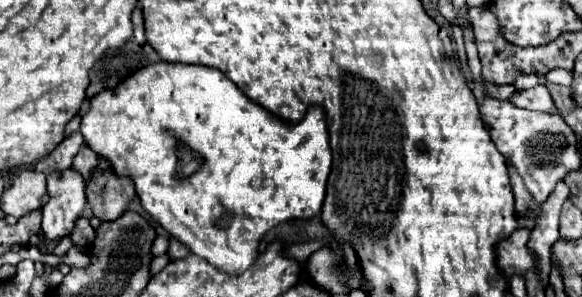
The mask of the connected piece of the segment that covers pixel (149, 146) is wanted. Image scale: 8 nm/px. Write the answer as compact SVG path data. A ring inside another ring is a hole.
M154 62L144 68L138 68L130 76L126 76L116 88L106 88L98 96L90 100L90 108L86 114L80 114L80 132L84 136L84 142L88 148L92 148L100 158L108 160L112 164L112 170L116 176L126 176L134 182L136 194L140 198L142 208L178 242L182 242L192 254L206 258L216 268L222 268L224 272L238 276L254 260L258 258L258 244L260 240L278 224L290 222L290 220L310 220L318 216L324 202L326 192L326 178L330 174L332 164L332 152L328 146L328 132L326 132L326 116L320 108L312 108L298 124L282 124L282 120L274 120L270 112L258 108L252 100L246 100L246 96L236 88L236 84L226 78L222 72L210 68L210 66L194 66L194 64L172 64L172 62Z

